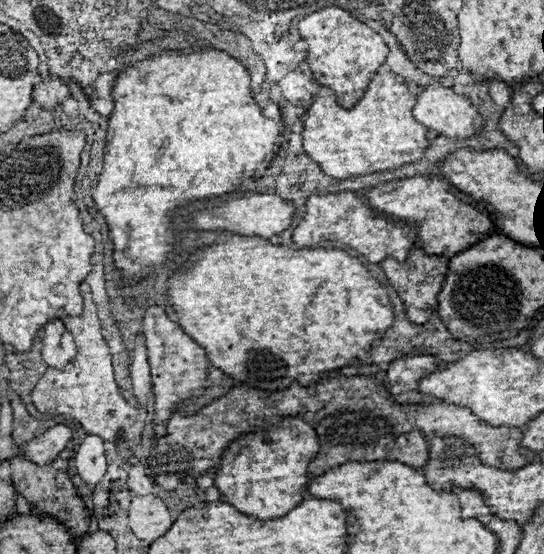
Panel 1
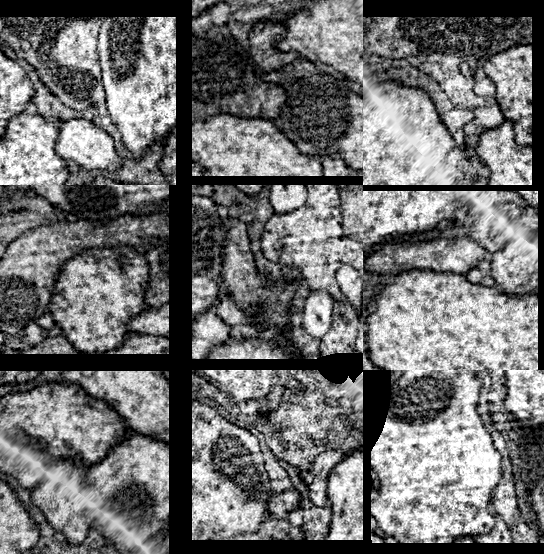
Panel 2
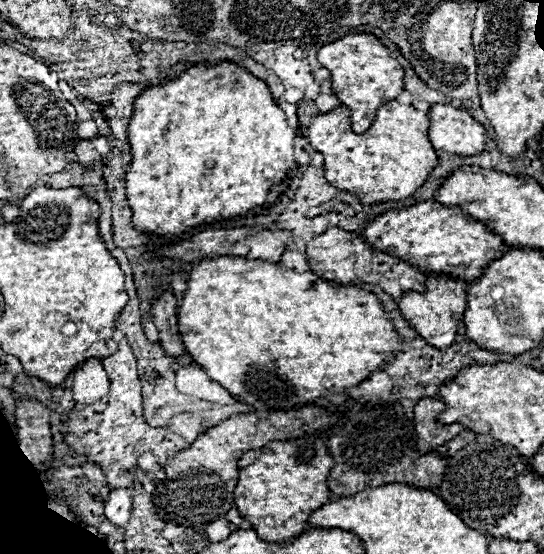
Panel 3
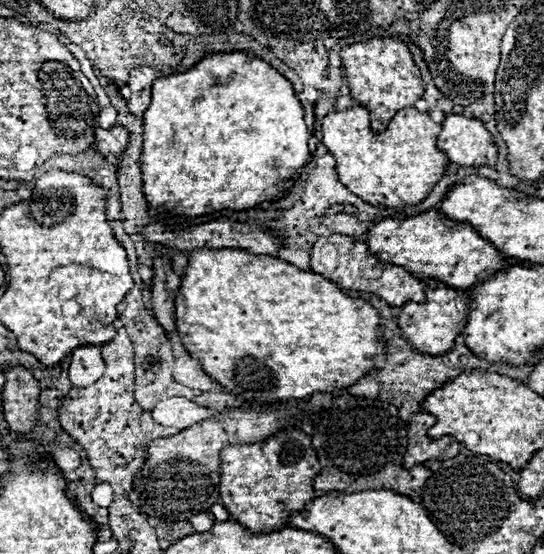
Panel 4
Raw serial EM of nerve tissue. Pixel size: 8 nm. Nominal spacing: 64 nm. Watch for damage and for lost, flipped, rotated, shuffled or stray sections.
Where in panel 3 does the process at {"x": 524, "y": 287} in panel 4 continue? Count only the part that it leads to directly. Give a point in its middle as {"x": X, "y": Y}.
{"x": 519, "y": 298}

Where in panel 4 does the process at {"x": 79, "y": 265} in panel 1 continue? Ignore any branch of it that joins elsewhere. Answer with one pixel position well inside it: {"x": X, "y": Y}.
{"x": 67, "y": 273}

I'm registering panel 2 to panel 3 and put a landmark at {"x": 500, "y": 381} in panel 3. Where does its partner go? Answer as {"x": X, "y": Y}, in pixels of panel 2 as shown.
{"x": 335, "y": 8}

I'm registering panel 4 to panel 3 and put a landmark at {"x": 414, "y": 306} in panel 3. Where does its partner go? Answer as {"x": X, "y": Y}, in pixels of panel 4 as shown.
{"x": 416, "y": 317}

